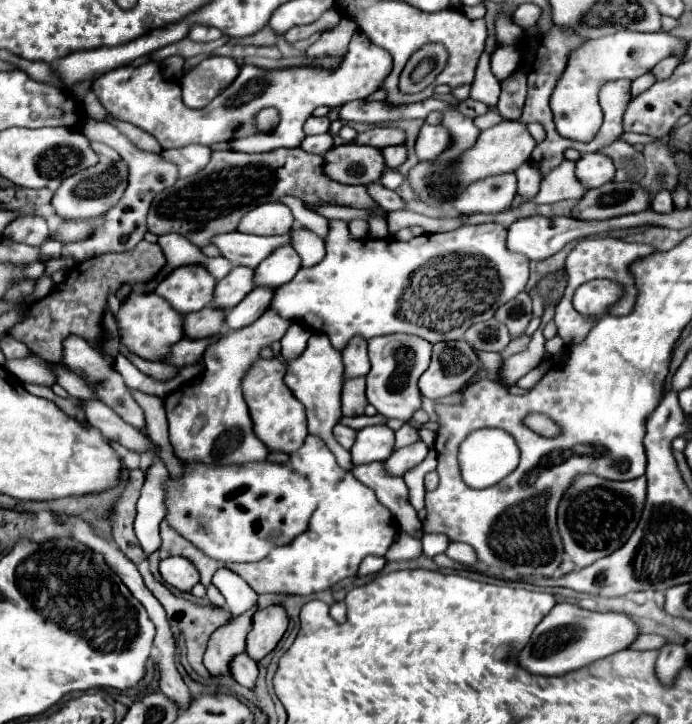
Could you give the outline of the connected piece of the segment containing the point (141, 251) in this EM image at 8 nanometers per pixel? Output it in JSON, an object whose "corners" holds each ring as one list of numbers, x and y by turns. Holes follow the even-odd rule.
{"corners":[[140,241,132,251,124,253,108,253,94,257,86,263,78,263,76,267,70,269,68,277,64,283,60,283,48,297,40,299,26,321,18,323,16,327,10,329,10,335,30,347,32,353,38,353,44,357,48,363,58,363,62,357,62,341,68,335,80,335,84,337,92,347,100,349,100,321,102,313,106,309,106,297,108,293,118,291,120,285,124,283,140,283,140,281,150,281,162,267,166,259,156,243],[38,349,38,351,34,351]]}

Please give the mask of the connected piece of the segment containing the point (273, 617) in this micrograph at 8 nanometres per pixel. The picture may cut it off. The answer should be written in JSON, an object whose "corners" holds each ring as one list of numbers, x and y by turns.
{"corners":[[282,607,258,609,252,617,252,631,246,637,246,653,250,659,264,659,288,629,288,617]]}

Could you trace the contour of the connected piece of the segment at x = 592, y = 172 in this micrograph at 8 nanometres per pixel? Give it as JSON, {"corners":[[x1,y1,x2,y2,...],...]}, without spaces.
{"corners":[[602,153,582,155,576,163,576,177,586,189,594,189,614,179,614,165]]}

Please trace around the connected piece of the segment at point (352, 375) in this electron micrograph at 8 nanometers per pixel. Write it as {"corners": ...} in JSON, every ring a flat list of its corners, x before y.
{"corners":[[354,337,350,345,342,353,342,363,344,363,344,381,364,377,370,369,368,353,366,353,366,341,362,337]]}

